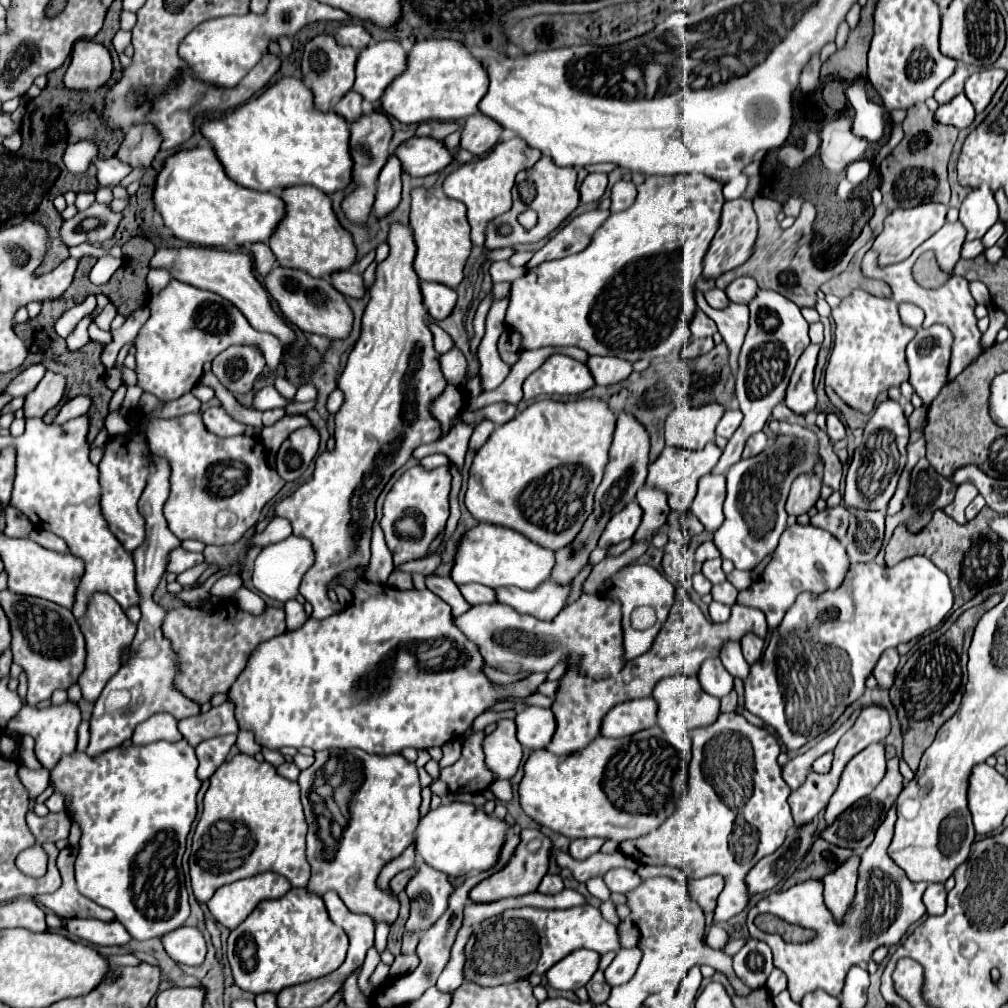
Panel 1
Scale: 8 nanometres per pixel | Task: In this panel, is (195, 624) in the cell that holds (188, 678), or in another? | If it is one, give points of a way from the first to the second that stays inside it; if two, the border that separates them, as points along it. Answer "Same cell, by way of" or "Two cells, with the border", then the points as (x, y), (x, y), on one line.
Same cell, by way of (192, 651)

